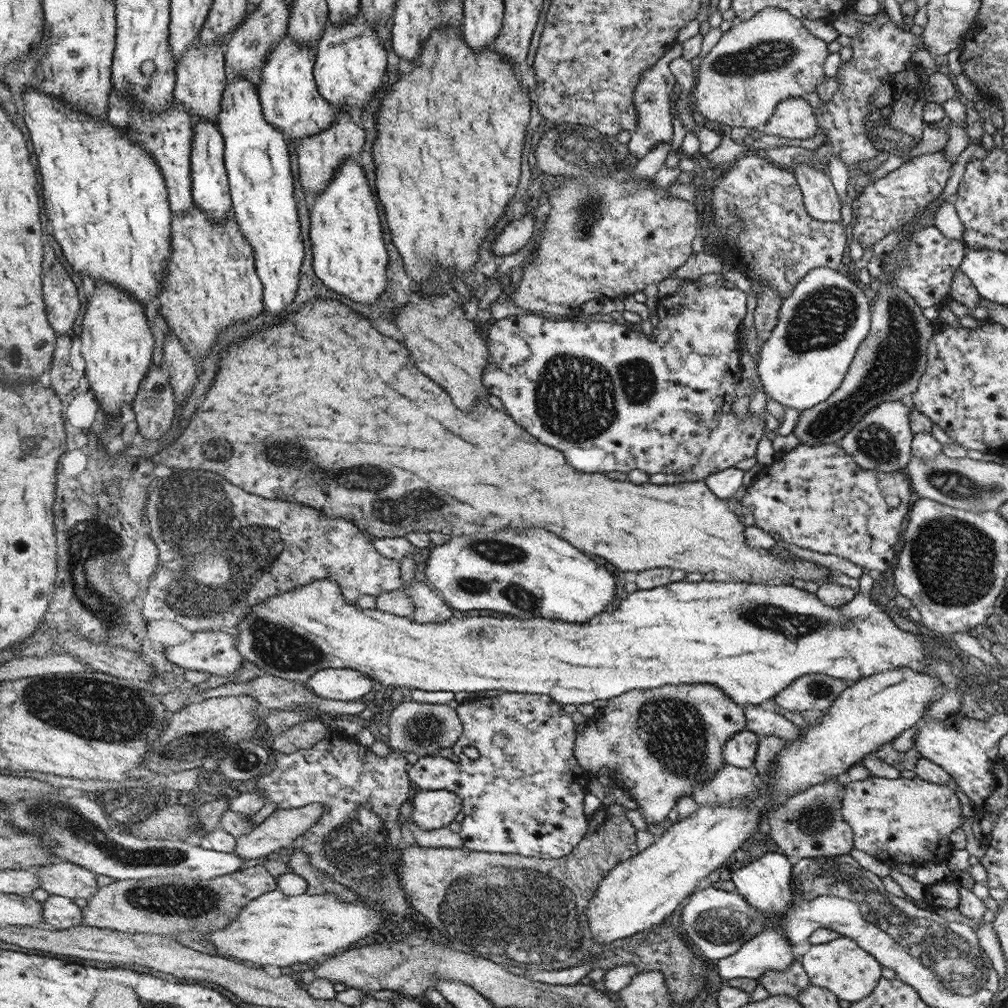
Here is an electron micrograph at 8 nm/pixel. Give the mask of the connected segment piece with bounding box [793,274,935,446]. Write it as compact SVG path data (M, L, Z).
M883 274L879 276L877 298L871 306L871 334L857 350L857 356L853 358L837 392L823 404L799 412L793 428L793 436L799 444L811 446L839 442L867 412L871 412L871 408L901 400L903 396L913 396L919 378L927 368L927 346L935 334L935 326L921 314L921 310L923 308L919 308L893 278Z

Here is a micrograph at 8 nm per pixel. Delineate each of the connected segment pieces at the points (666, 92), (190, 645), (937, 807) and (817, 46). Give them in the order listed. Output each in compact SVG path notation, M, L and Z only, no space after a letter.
M675 44L669 52L665 52L663 58L659 58L649 70L645 70L639 78L639 84L635 86L633 92L633 108L637 114L637 124L635 132L631 134L631 140L627 144L629 154L633 154L637 160L641 160L647 152L651 152L659 144L671 144L673 138L673 124L671 124L671 114L669 114L669 96L673 94L671 88L675 84L675 76L669 70L669 62L681 56L681 44Z
M225 630L195 632L195 636L177 646L165 646L165 660L185 670L201 670L211 676L231 676L241 664L243 656L237 650L237 640Z
M869 776L861 782L845 782L841 788L841 798L843 798L843 820L855 830L855 848L857 852L865 852L879 862L887 866L899 864L927 864L927 862L945 862L949 852L953 850L953 844L949 842L949 834L961 826L961 810L955 798L955 784L953 782L943 782L943 784L933 784L921 778L897 778L897 780L887 780L887 778L875 778Z
M765 8L763 12L757 12L749 20L743 22L737 20L709 50L709 54L705 54L703 60L697 58L695 62L697 82L691 88L693 112L699 112L709 122L717 122L727 128L761 130L761 126L771 122L771 116L775 114L775 108L779 108L779 102L793 96L805 98L807 92L815 90L815 86L825 78L823 62L827 56L829 44L811 36L805 26L801 28L801 20L793 18L785 10Z

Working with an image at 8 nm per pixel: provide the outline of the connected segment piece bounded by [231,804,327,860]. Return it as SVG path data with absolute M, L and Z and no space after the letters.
M309 804L309 806L297 808L297 810L275 810L261 824L257 824L249 834L237 836L235 850L231 854L241 856L245 860L253 860L253 858L261 858L261 856L275 856L281 848L289 848L293 840L303 836L307 832L307 828L315 826L315 822L319 822L319 818L325 812L327 812L327 808L323 804Z

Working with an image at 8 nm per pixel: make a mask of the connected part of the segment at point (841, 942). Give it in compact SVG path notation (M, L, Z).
M845 936L831 940L827 944L811 944L809 950L803 954L801 964L813 986L821 986L829 990L837 1000L845 1000L849 1004L865 1000L867 996L873 994L873 990L881 980L881 968L883 968L879 960L875 960L875 956L863 950L855 940Z

